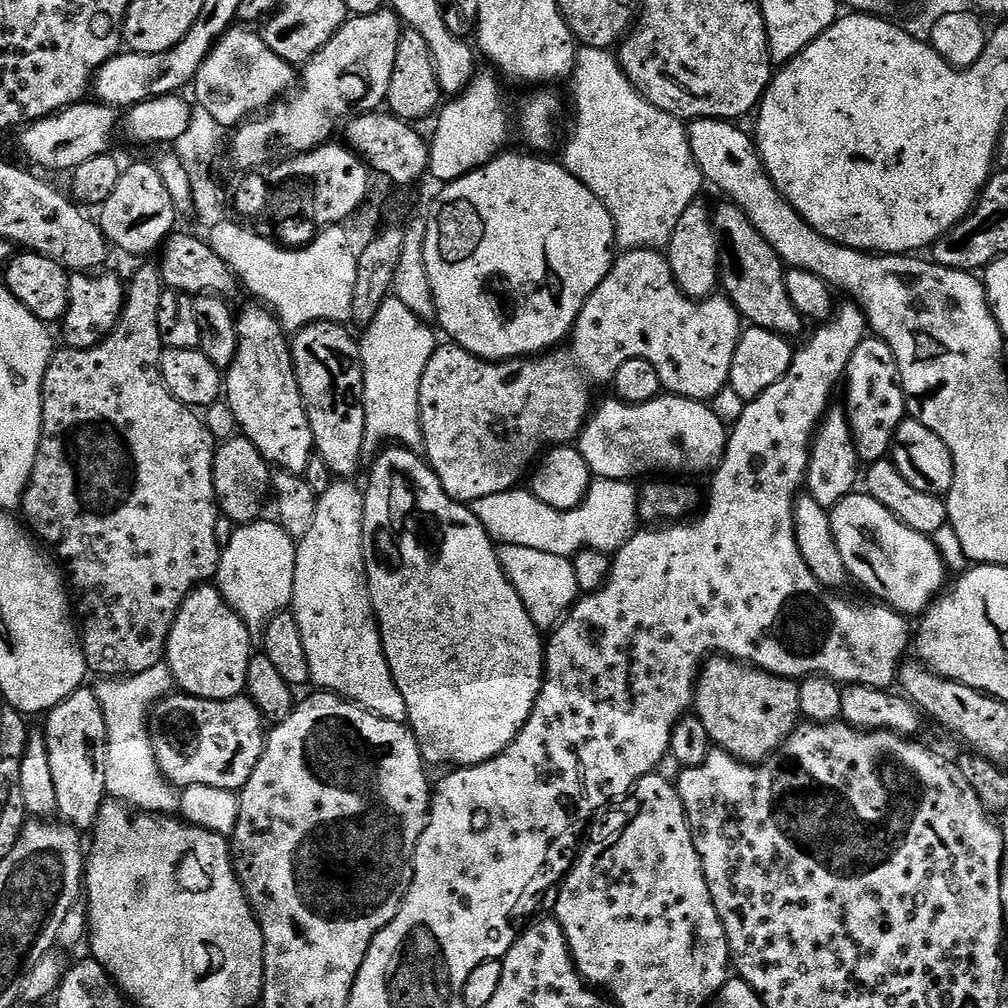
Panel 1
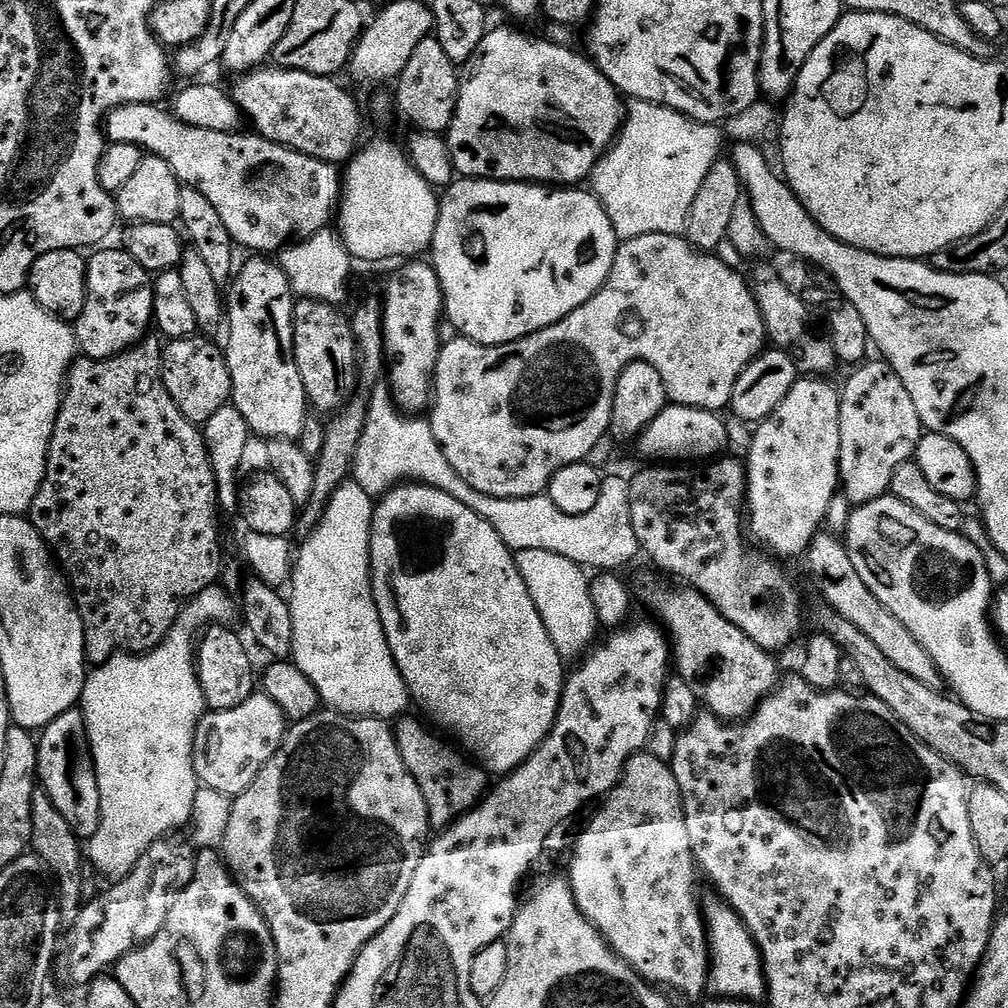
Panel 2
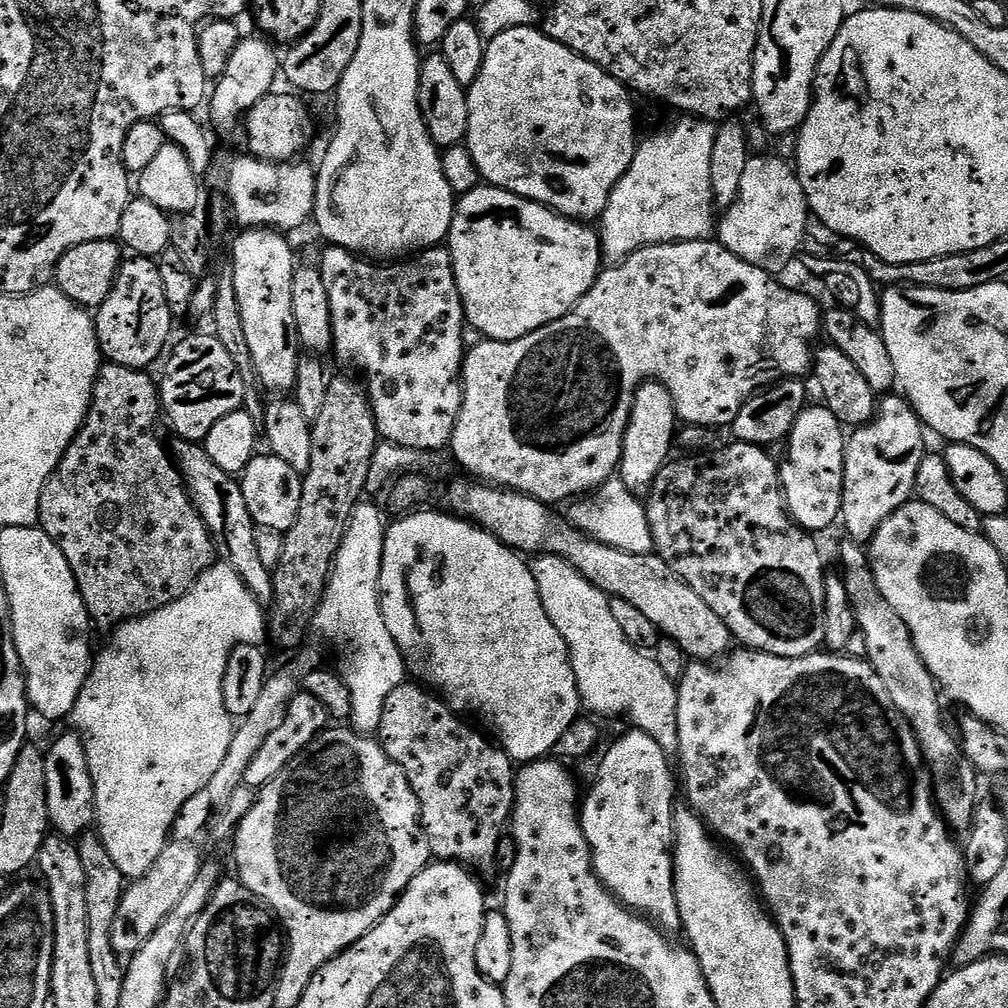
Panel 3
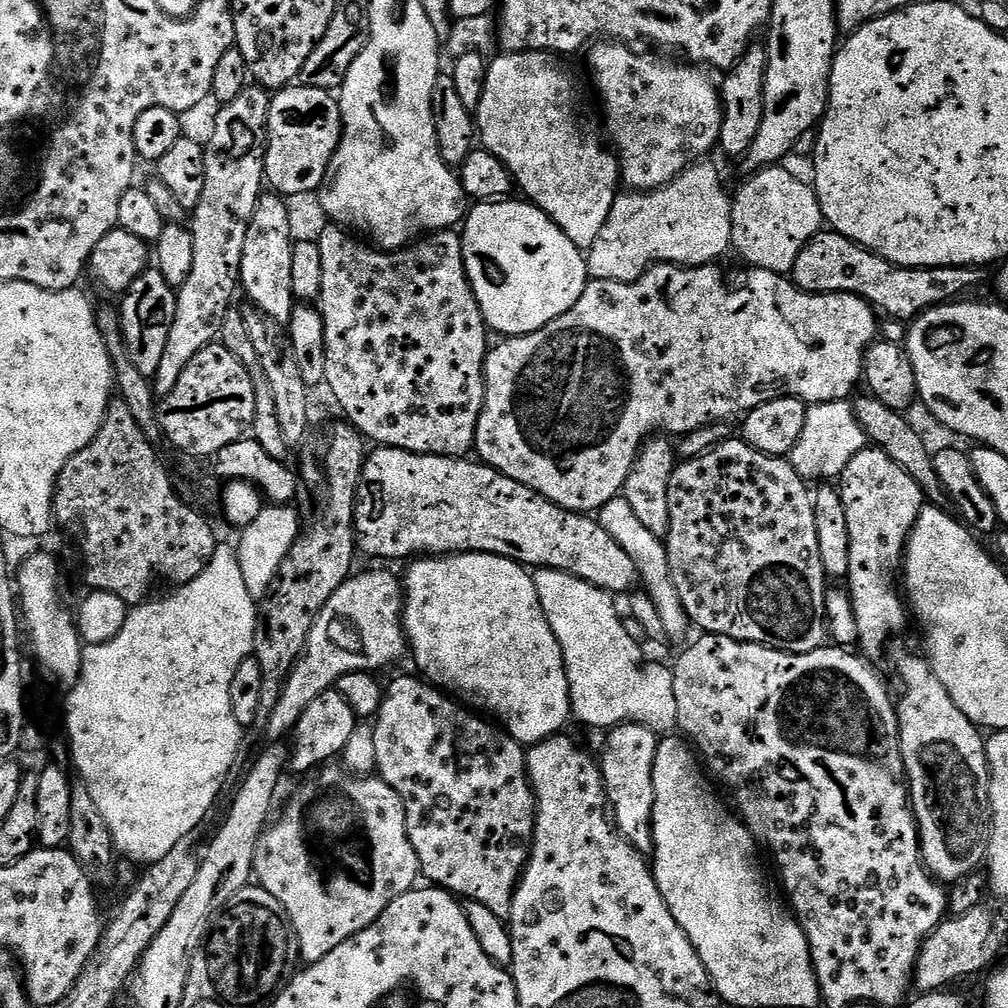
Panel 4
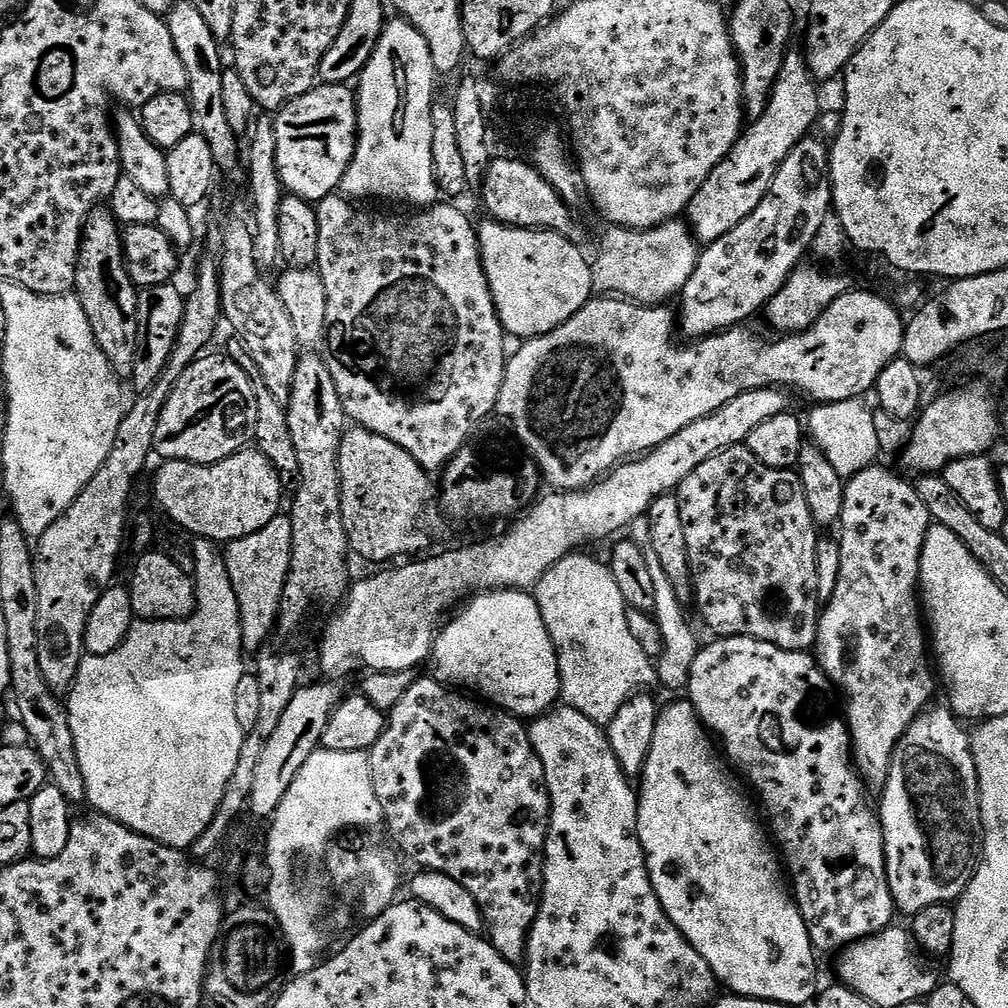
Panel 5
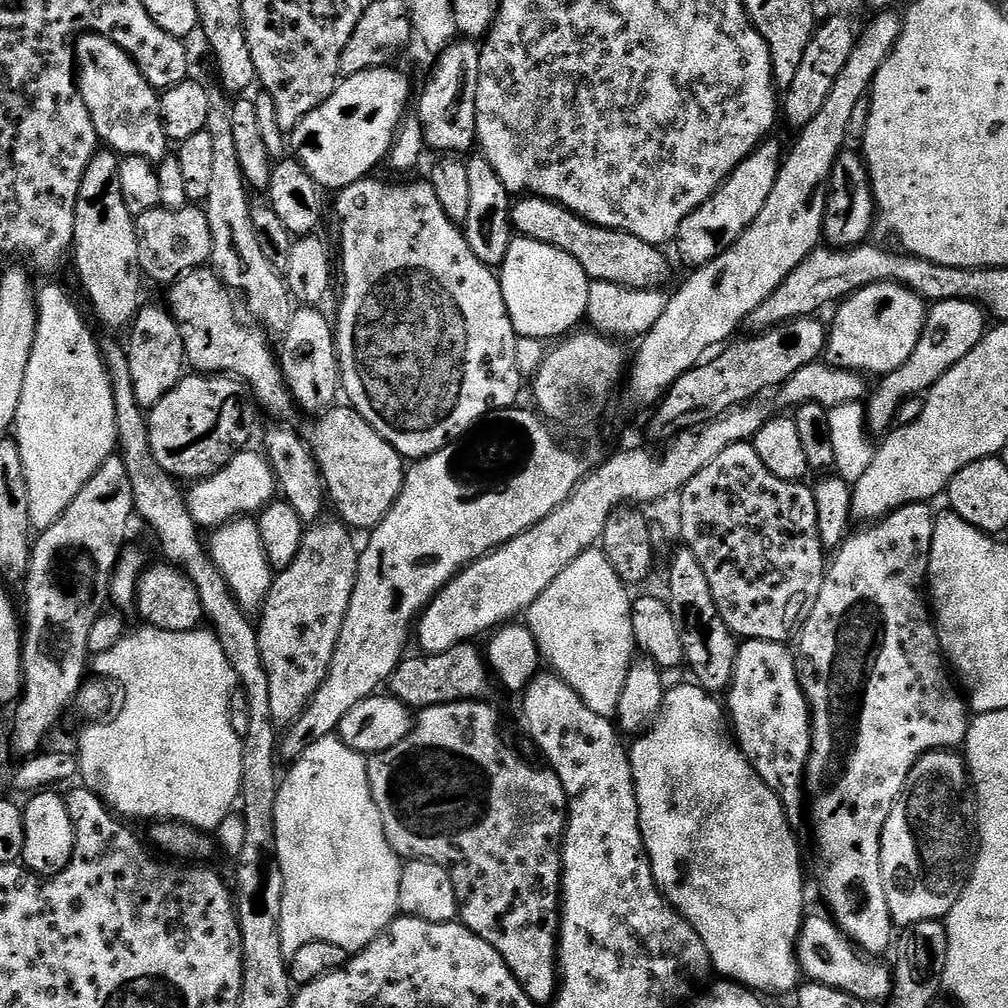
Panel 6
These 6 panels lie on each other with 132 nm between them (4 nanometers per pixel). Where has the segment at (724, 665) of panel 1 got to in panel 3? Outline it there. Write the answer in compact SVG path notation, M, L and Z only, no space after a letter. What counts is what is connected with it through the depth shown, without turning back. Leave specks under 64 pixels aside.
M468 478L463 479L456 480L449 486L449 506L447 505L447 507L463 519L479 524L492 536L497 536L507 548L514 548L521 554L532 552L531 554L557 556L566 562L570 562L570 566L574 566L574 570L578 570L578 574L582 574L582 578L586 578L586 582L590 582L595 588L602 590L611 599L622 599L634 606L634 609L638 610L647 621L654 624L661 637L675 642L684 651L684 655L689 661L716 662L733 647L732 631L710 610L710 606L706 606L706 602L702 602L702 598L698 598L698 594L694 594L694 590L690 590L690 586L686 586L686 582L682 582L676 577L674 570L670 570L670 566L666 566L666 562L661 556L630 554L618 550L614 546L606 546L602 542L598 542L593 536L589 536L587 531L580 529L579 532L578 529L571 528L556 513L559 511L543 504L541 500L535 500L532 496L524 496L521 492L515 490L505 490L499 486L489 486L484 482L473 482Z

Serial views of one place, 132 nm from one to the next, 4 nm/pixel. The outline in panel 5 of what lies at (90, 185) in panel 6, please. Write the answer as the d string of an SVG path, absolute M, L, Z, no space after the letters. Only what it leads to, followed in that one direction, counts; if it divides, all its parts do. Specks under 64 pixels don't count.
M98 206L84 224L75 270L74 294L82 302L95 341L119 379L129 379L137 358L139 289L129 276L125 262L122 230L111 209Z

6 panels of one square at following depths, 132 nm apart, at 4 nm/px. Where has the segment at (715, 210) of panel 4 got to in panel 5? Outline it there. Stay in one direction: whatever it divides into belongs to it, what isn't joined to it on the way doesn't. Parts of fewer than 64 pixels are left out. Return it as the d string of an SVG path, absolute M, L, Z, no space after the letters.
M683 219L667 220L657 228L617 228L607 229L604 242L600 246L600 253L596 260L591 261L592 286L597 293L607 294L613 298L631 300L637 304L660 306L668 299L679 297L683 292L686 282L690 282L690 274L694 274L696 264L700 260L701 249L698 241L692 235L692 229Z

